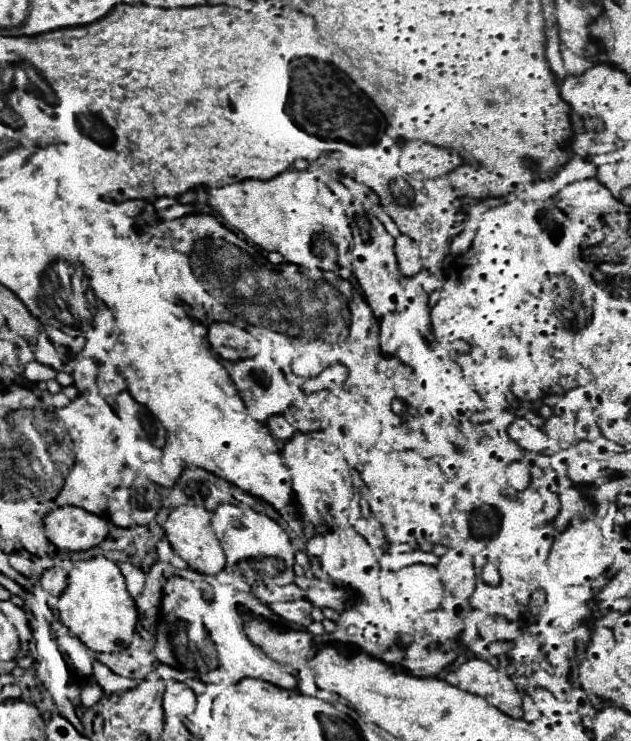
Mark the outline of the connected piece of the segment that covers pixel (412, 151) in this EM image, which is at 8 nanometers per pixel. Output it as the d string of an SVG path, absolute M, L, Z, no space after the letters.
M406 140L402 146L400 166L410 176L420 172L426 178L442 178L460 164L464 164L464 160L456 152L442 146L432 146L424 140Z

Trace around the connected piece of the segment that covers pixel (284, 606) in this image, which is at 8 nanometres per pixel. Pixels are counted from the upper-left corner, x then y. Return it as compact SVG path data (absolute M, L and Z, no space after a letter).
M292 600L292 602L276 602L276 604L268 604L268 610L278 616L280 620L286 620L290 624L298 624L300 620L304 620L306 616L310 616L312 612L312 604L308 600Z

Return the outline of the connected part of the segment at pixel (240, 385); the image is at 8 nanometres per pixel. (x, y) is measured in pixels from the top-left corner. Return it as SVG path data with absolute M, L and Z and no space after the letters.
M254 356L248 360L240 360L232 366L232 380L236 390L242 396L244 406L250 410L252 418L258 422L268 422L276 414L284 414L294 404L294 392L290 388L290 382L280 374L280 368L274 362L264 360L262 356Z

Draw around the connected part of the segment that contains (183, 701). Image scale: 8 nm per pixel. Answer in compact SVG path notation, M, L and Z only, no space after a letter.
M168 680L162 696L162 706L166 716L190 718L196 710L196 694L184 682Z

